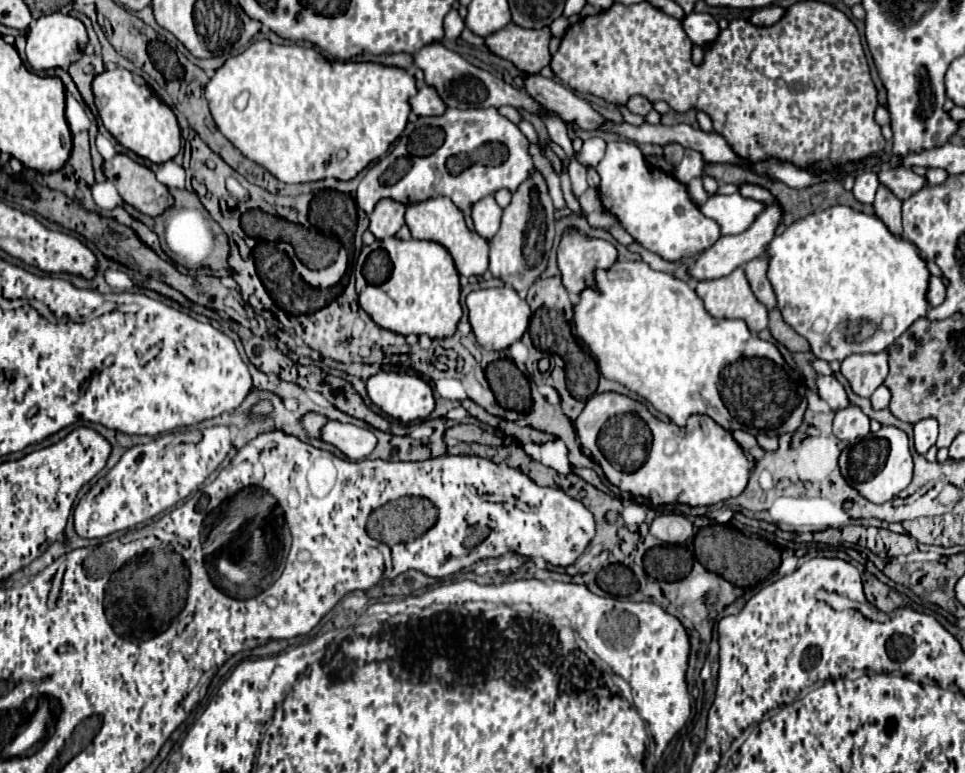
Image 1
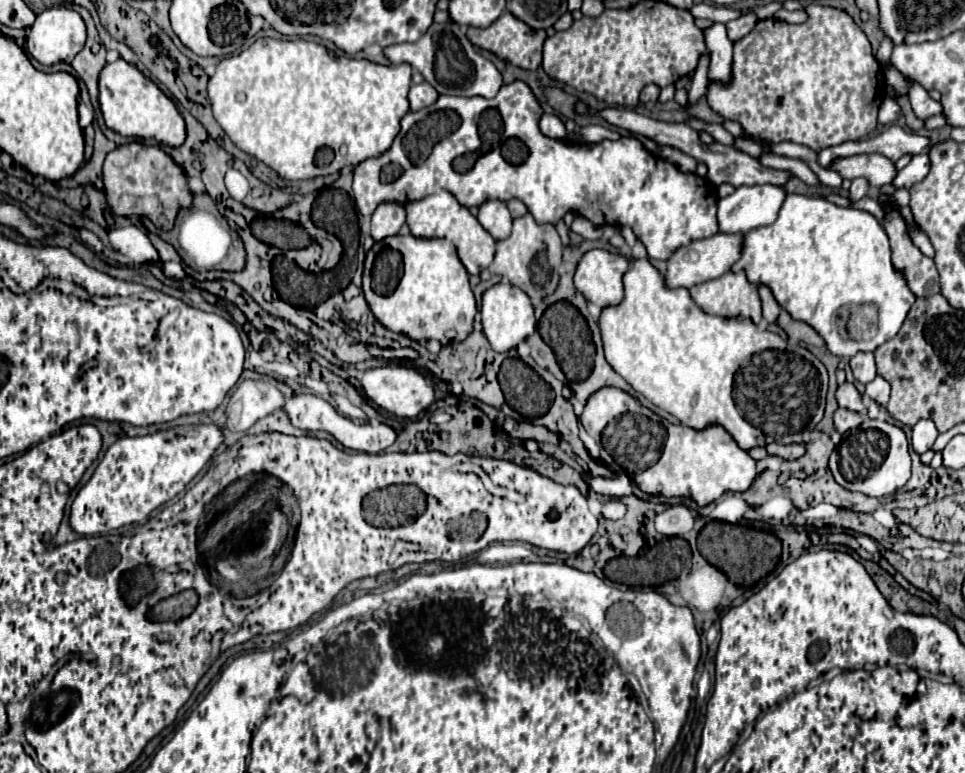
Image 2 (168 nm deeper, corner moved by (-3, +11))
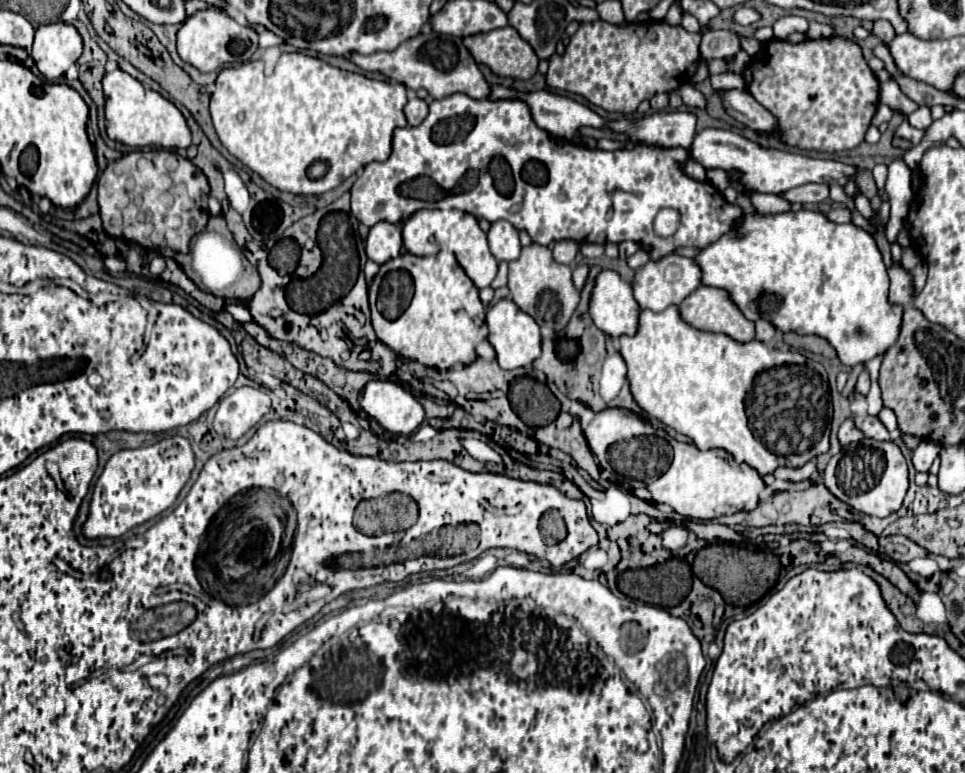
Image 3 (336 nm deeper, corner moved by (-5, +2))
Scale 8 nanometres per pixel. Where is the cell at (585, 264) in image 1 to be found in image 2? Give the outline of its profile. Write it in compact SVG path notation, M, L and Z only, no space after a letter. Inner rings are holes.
M590 249L576 267L574 285L594 305L616 305L624 297L622 275L630 267L628 259L608 249Z

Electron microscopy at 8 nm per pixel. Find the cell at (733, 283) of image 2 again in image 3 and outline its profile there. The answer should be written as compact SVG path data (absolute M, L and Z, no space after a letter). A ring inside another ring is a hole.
M700 286L682 304L678 312L686 324L704 332L720 332L744 344L754 340L754 322L746 320L724 290Z

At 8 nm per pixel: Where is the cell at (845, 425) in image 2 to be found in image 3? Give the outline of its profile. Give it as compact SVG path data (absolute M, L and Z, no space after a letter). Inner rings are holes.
M846 418L838 430L838 440L842 446L848 446L848 444L858 443L864 438L864 434L854 426L854 420L852 418Z

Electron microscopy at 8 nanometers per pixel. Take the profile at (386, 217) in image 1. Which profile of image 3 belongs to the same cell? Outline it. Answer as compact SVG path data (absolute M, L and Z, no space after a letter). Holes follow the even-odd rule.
M378 222L376 226L370 228L368 240L366 240L366 256L376 264L384 264L386 260L392 260L398 256L400 246L402 246L400 226Z

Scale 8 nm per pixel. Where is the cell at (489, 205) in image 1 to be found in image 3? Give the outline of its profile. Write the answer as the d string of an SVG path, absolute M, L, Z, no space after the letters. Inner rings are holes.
M498 220L490 226L488 230L488 244L490 244L490 252L494 254L494 258L500 262L510 262L516 260L520 256L520 240L518 240L518 230L506 222L506 220Z

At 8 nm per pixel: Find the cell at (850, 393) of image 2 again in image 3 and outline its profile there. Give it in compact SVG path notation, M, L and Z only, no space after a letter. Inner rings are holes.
M868 416L868 418L854 418L856 426L864 432L866 438L874 438L874 440L892 440L890 432L884 428L884 424L876 418L876 416Z

